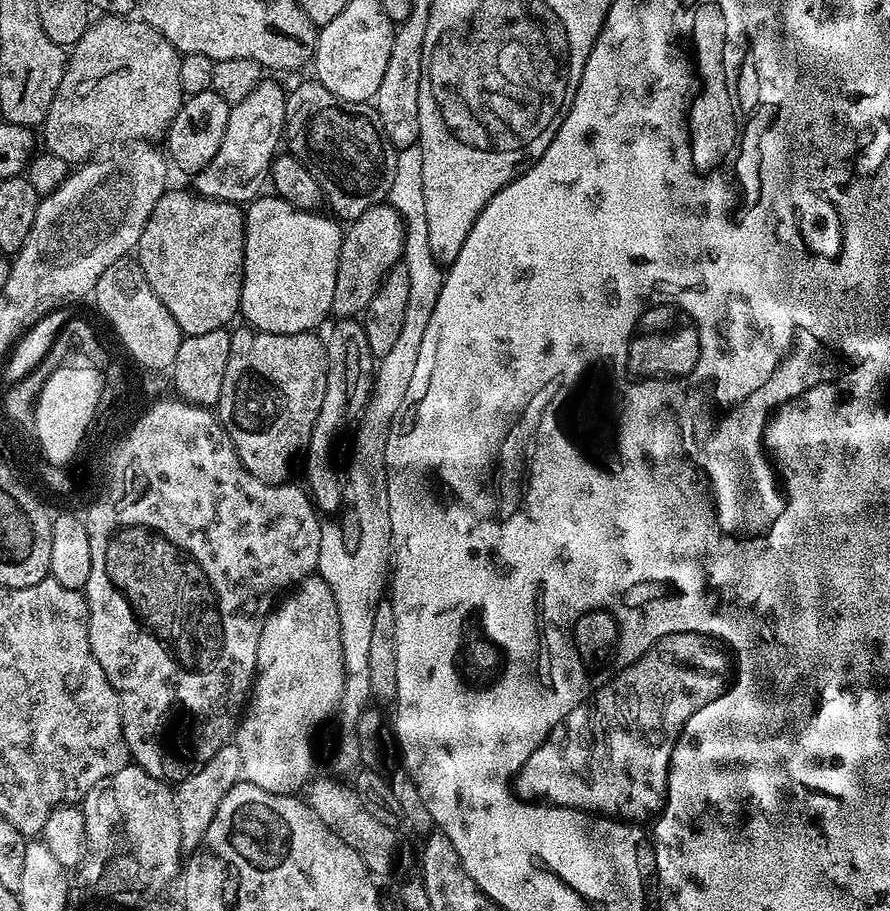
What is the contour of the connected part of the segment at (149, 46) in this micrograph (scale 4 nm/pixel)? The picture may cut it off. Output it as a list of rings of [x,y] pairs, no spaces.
[[[107,14],[99,17],[100,21],[89,23],[86,34],[82,34],[82,38],[71,49],[70,55],[67,57],[64,65],[64,73],[62,74],[62,82],[58,82],[58,90],[54,94],[54,102],[50,102],[50,110],[46,114],[42,125],[42,133],[44,132],[43,147],[49,152],[53,152],[58,158],[65,160],[70,166],[79,165],[81,162],[87,161],[88,156],[96,147],[99,146],[100,140],[112,140],[115,136],[121,136],[124,140],[138,140],[144,142],[144,139],[150,142],[154,136],[163,137],[167,133],[168,127],[172,125],[173,118],[178,114],[181,104],[186,99],[186,93],[180,89],[178,82],[178,66],[180,65],[181,53],[177,52],[175,46],[167,40],[158,30],[154,30],[148,24],[144,23],[140,18],[125,18],[122,16],[110,16]]]

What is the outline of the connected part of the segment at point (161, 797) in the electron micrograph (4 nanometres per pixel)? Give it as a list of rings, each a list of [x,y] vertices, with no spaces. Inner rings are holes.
[[[128,763],[118,774],[102,778],[100,788],[112,788],[116,796],[124,796],[124,820],[128,820],[128,832],[136,840],[139,861],[146,866],[162,866],[165,871],[173,869],[182,862],[182,829],[178,822],[175,791],[165,781],[146,774],[144,768],[137,768],[135,763]]]

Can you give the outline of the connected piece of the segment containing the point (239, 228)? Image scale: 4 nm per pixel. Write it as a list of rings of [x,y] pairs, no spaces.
[[[165,191],[158,206],[150,214],[142,230],[142,238],[136,243],[135,260],[140,264],[150,290],[158,294],[162,306],[170,310],[174,322],[178,322],[184,336],[207,334],[209,330],[228,328],[232,319],[237,319],[242,294],[244,277],[244,214],[245,209],[239,204],[207,200],[193,191]]]

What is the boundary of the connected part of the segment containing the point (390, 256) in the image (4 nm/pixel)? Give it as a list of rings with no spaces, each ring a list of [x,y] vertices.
[[[391,205],[371,207],[353,221],[345,231],[342,250],[339,251],[331,315],[338,320],[361,315],[380,287],[385,274],[401,261],[403,250],[403,220]]]

